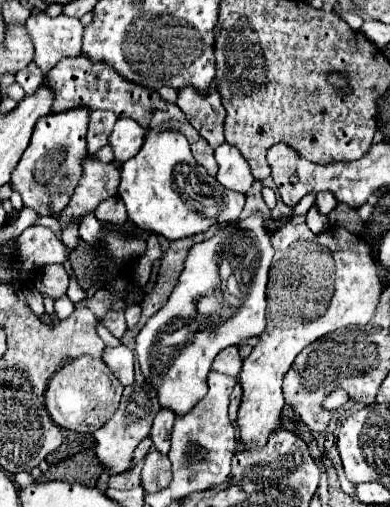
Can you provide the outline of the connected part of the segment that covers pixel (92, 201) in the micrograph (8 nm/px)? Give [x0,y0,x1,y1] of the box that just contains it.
[61,154,119,226]

